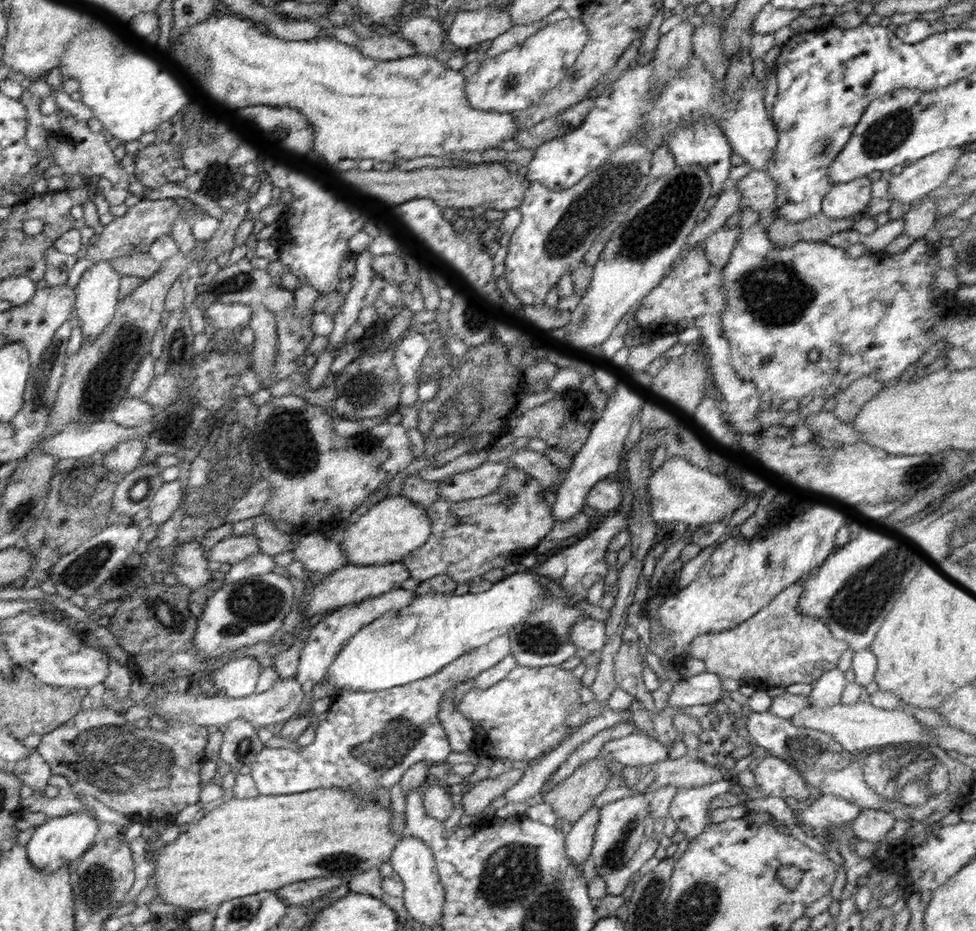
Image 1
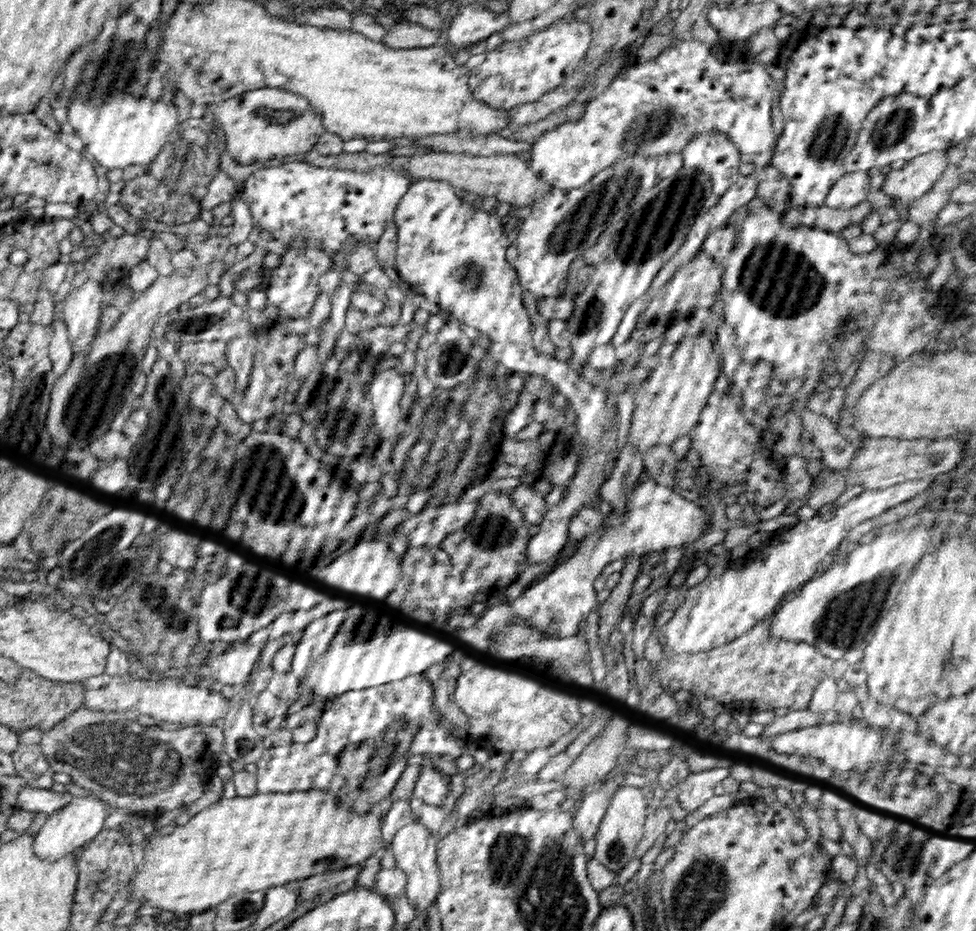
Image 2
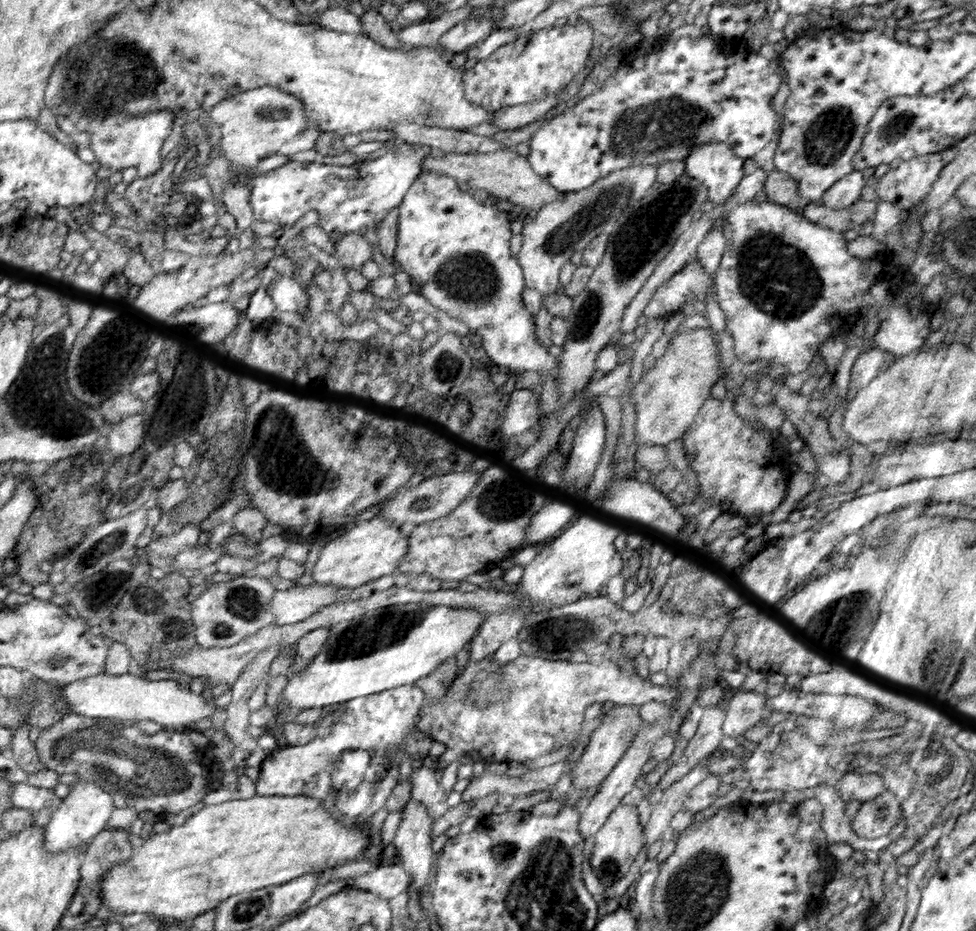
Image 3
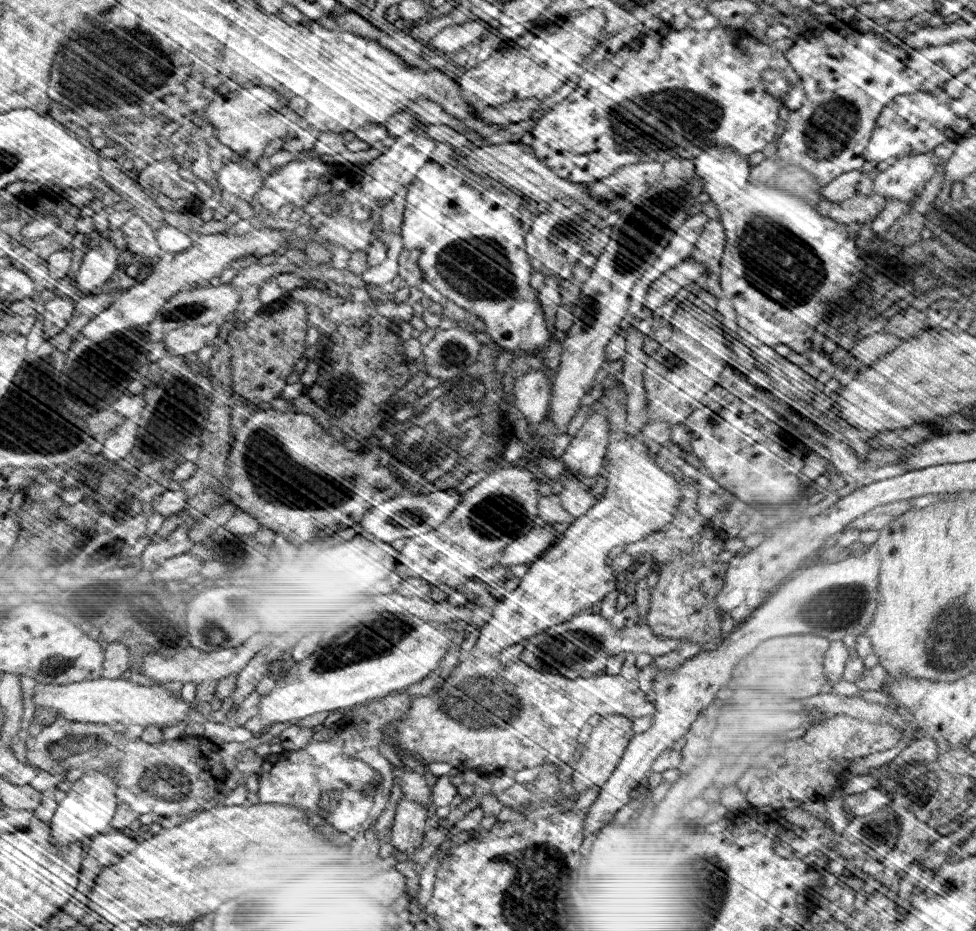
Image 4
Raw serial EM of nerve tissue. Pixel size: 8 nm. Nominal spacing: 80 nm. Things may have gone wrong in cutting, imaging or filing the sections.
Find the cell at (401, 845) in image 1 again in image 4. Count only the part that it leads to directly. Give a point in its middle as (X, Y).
(408, 830)

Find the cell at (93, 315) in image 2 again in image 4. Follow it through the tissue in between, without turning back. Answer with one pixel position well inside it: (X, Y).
(98, 265)

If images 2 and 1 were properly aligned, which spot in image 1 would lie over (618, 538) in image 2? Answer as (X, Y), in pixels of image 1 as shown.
(633, 510)

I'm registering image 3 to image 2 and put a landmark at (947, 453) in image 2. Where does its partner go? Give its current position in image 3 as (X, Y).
(945, 456)

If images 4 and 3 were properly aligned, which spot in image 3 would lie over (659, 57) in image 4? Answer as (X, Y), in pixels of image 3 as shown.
(656, 64)

